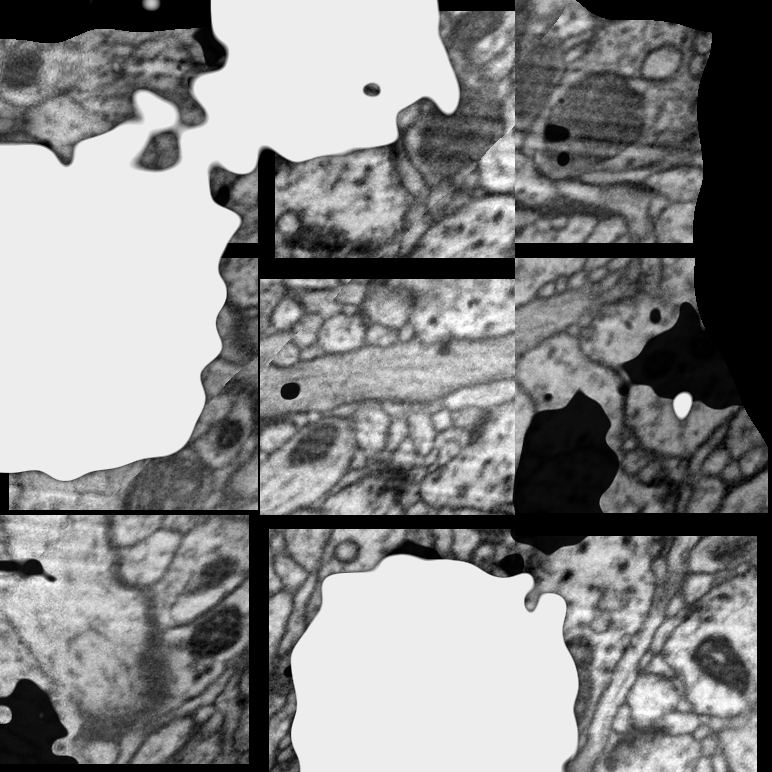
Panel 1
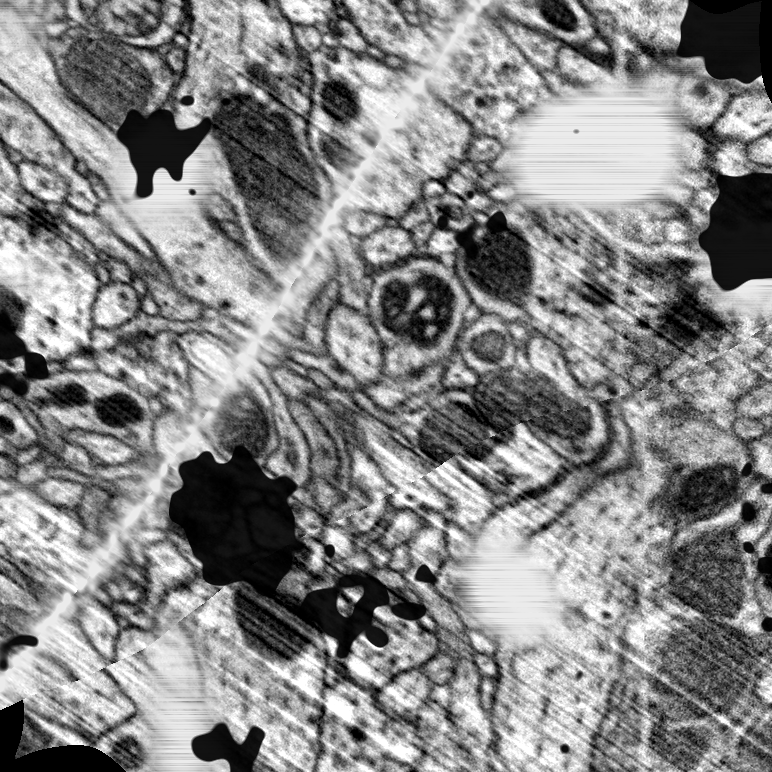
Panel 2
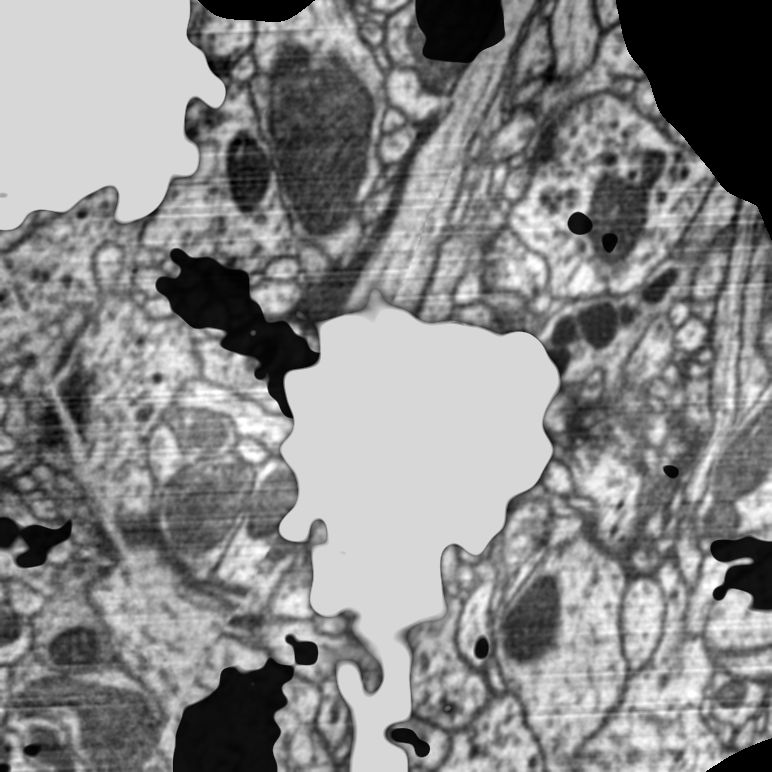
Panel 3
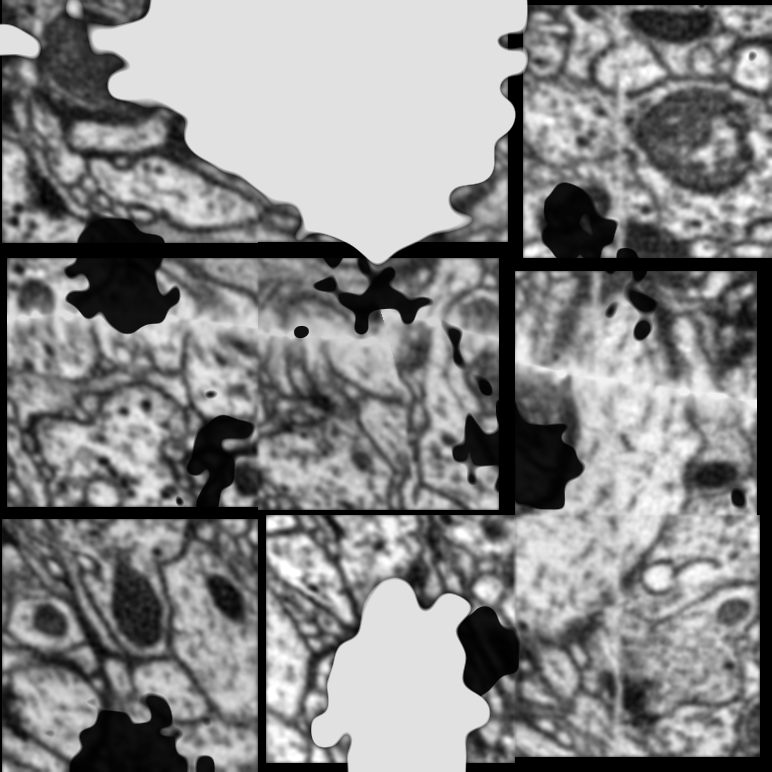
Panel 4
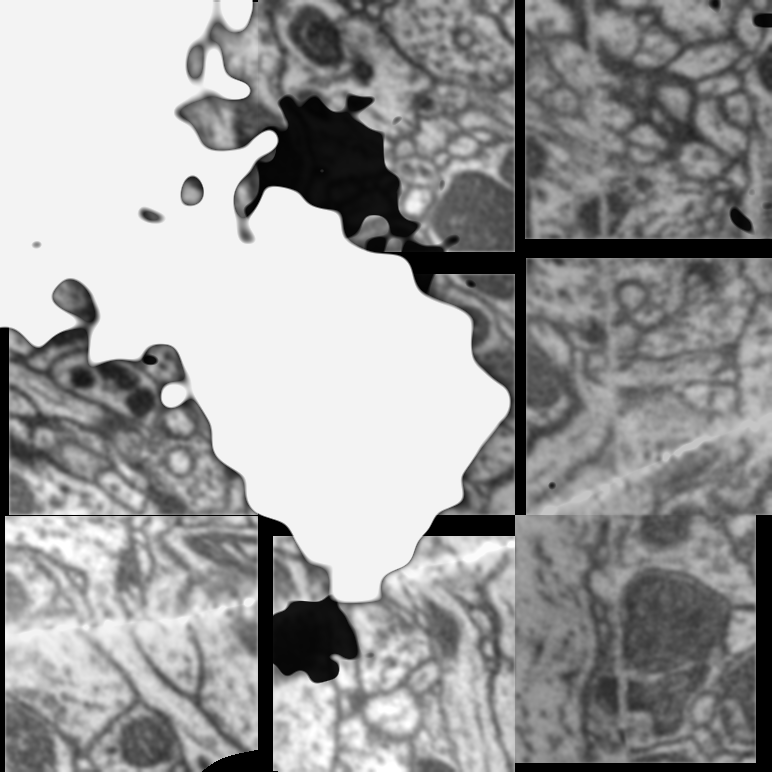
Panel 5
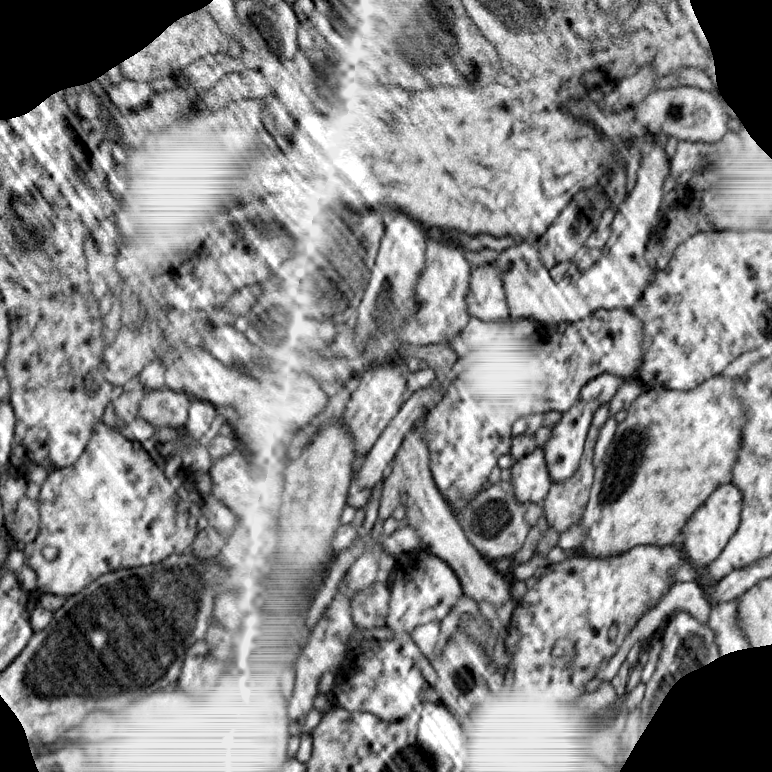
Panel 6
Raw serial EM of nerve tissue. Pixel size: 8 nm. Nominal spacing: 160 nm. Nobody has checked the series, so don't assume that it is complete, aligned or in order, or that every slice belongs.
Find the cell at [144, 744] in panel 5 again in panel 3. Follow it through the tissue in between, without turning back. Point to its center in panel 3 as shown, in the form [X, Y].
[735, 702]

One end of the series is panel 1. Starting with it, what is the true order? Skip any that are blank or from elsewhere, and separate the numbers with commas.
1, 4, 6, 3, 2, 5

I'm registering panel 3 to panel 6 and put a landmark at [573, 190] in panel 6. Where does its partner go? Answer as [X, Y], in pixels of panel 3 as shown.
[305, 757]

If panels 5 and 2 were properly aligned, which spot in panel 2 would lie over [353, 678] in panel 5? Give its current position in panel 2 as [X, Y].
[347, 679]

